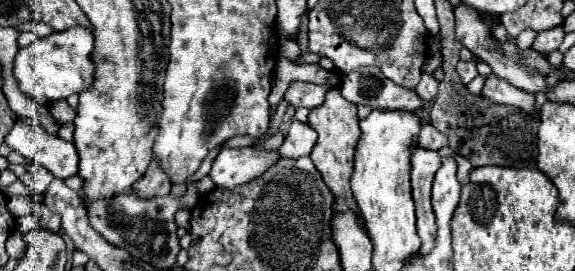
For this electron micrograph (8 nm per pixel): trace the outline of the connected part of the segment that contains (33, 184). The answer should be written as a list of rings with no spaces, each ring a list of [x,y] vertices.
[[[30,165],[26,175],[20,177],[20,181],[26,187],[30,187],[32,191],[36,191],[36,193],[44,193],[52,179],[54,179],[54,175],[50,171],[46,171],[46,169],[42,169],[42,165]]]

